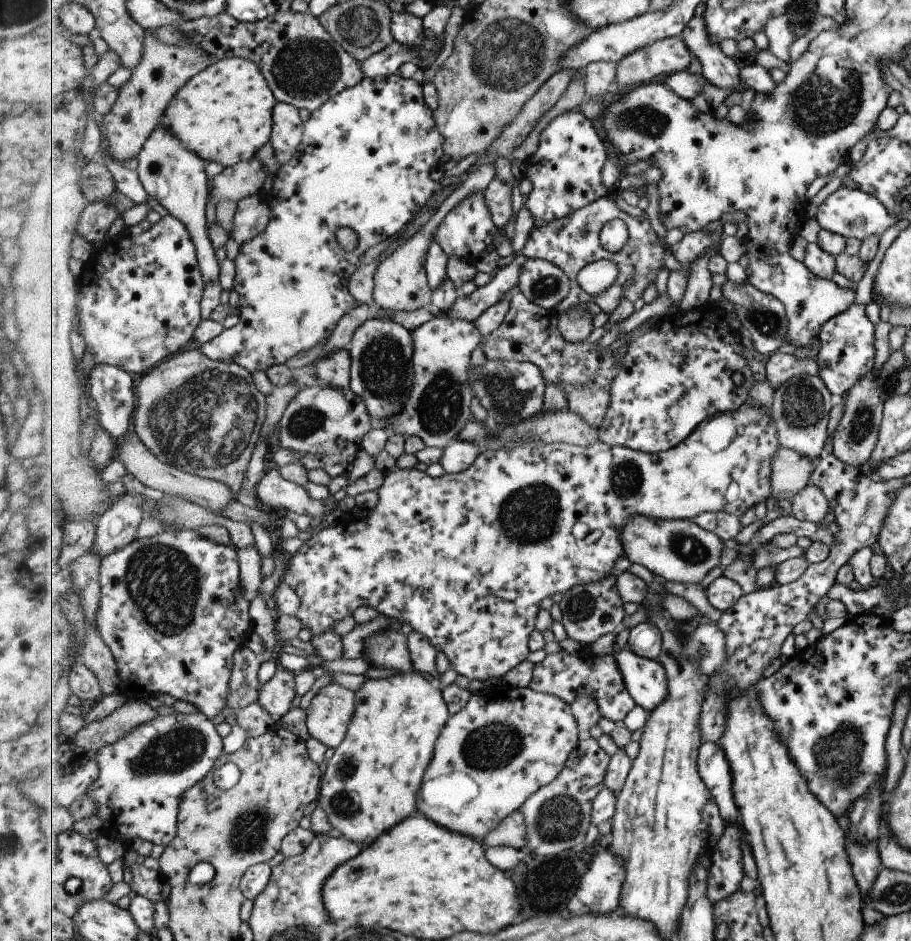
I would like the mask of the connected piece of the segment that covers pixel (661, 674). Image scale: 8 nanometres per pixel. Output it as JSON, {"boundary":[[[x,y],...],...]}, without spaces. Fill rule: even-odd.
{"boundary":[[[631,648],[614,655],[637,705],[651,713],[668,699],[669,679],[661,661],[639,656]]]}

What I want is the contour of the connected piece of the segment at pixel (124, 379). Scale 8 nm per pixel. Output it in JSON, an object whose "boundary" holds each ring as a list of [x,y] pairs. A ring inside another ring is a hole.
{"boundary":[[[97,361],[91,370],[91,378],[88,379],[88,398],[94,404],[100,426],[109,431],[117,441],[123,440],[133,426],[137,408],[135,378],[131,373],[119,366],[101,364]]]}

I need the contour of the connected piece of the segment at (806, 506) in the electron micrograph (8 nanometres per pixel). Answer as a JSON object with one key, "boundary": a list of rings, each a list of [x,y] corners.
{"boundary":[[[807,485],[799,494],[790,497],[791,514],[802,521],[809,521],[819,525],[829,508],[828,500],[816,485]]]}

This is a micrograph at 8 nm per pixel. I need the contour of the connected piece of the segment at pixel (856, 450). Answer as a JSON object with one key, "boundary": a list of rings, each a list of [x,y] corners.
{"boundary":[[[871,371],[855,384],[849,386],[849,390],[842,395],[843,414],[832,434],[832,454],[841,462],[853,467],[863,466],[875,446],[878,437],[878,428],[882,419],[881,389]]]}

